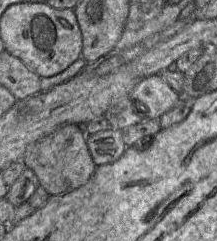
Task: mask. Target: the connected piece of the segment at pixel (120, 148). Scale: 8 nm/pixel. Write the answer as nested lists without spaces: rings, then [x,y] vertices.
[[[112,128],[90,134],[86,143],[96,166],[117,161],[126,149],[122,132]]]

